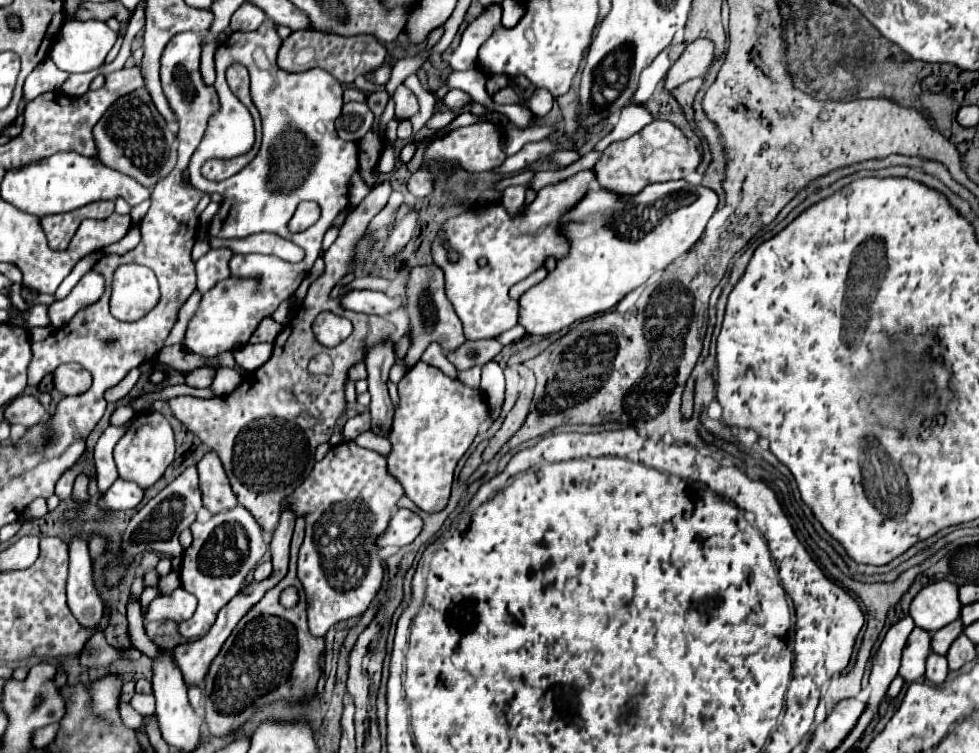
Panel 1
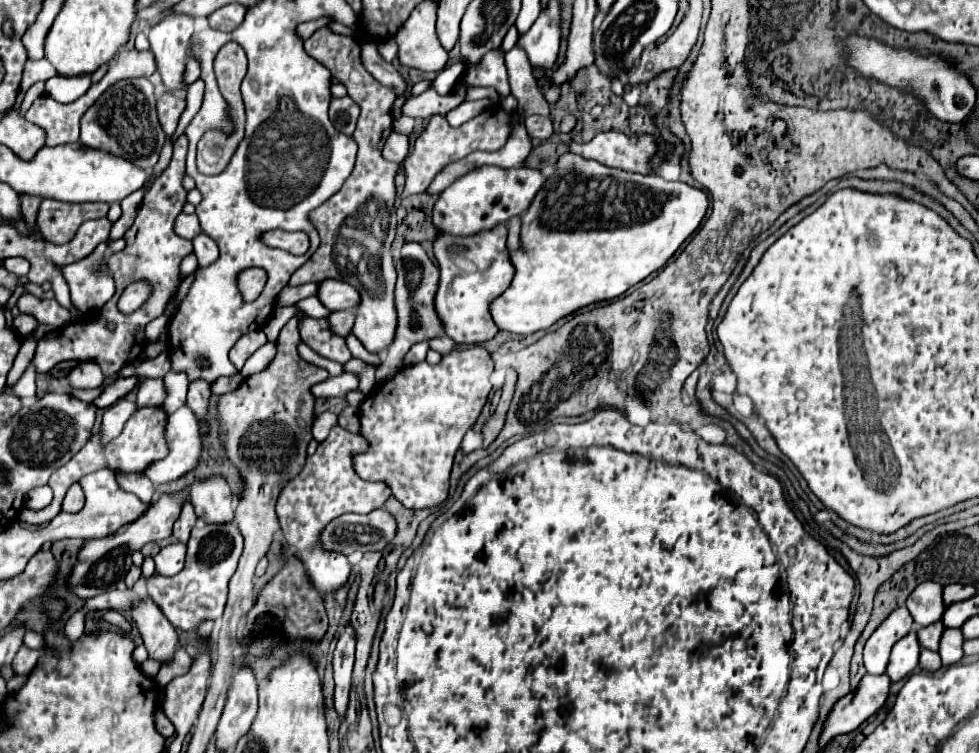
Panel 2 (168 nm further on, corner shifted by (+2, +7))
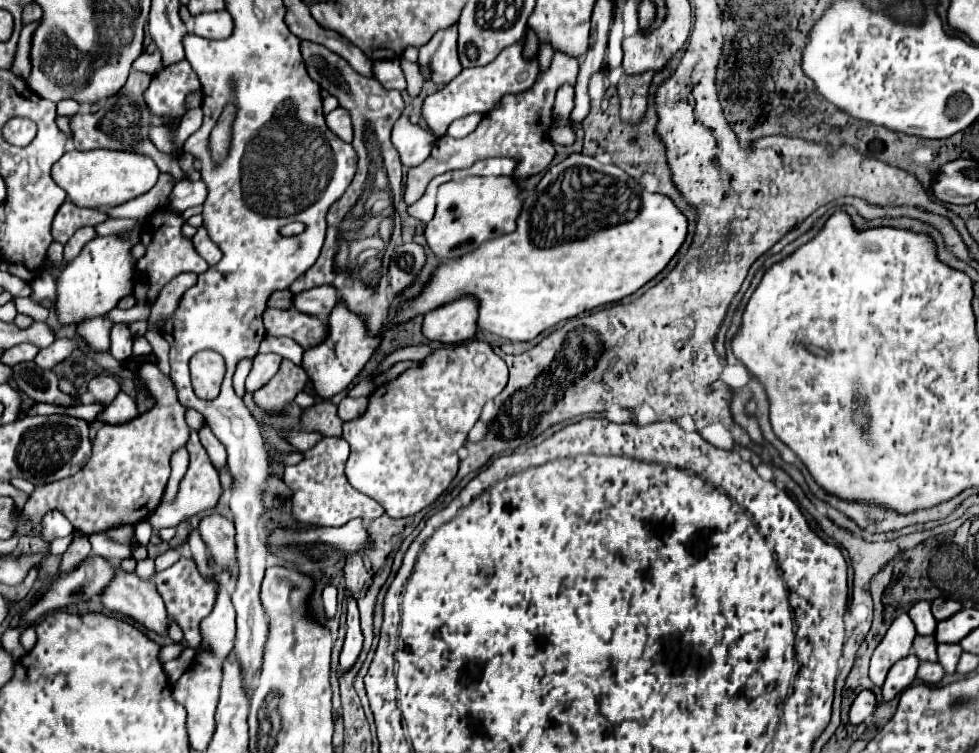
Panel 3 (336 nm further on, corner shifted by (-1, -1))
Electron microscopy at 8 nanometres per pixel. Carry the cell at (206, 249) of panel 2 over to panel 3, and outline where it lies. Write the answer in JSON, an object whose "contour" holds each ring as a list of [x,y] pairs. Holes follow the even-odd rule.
{"contour":[[[201,226],[197,230],[197,234],[193,236],[193,246],[195,250],[199,252],[199,256],[209,264],[209,266],[215,266],[219,260],[221,260],[221,250],[209,240],[207,236],[207,230]]]}

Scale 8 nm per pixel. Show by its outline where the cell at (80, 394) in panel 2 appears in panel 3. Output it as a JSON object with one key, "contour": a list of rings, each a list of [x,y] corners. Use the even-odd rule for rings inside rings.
{"contour":[[[21,362],[15,366],[12,379],[17,384],[17,388],[33,398],[35,402],[47,402],[55,406],[79,406],[81,402],[75,402],[75,398],[67,398],[59,390],[59,380],[51,370],[39,368],[35,362]]]}

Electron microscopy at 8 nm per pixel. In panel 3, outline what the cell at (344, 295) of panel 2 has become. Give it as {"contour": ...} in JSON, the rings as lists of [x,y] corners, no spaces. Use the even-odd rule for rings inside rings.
{"contour":[[[317,286],[307,292],[295,294],[293,308],[303,314],[317,316],[317,318],[325,320],[331,314],[331,310],[339,304],[339,300],[341,298],[333,286]]]}

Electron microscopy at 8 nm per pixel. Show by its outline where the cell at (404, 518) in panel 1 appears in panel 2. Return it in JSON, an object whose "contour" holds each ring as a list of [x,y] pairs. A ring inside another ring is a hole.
{"contour":[[[378,508],[372,514],[342,514],[334,518],[320,534],[320,542],[328,552],[350,556],[352,552],[384,550],[396,534],[394,518]]]}

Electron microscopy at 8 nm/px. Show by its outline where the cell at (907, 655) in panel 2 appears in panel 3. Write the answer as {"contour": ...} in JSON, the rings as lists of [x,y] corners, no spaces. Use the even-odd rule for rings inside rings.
{"contour":[[[909,654],[907,658],[901,658],[899,662],[893,664],[893,668],[887,674],[887,680],[883,684],[883,698],[885,700],[893,700],[899,692],[903,692],[905,688],[911,686],[911,682],[917,676],[917,668],[919,668],[919,658],[915,658],[913,654]]]}

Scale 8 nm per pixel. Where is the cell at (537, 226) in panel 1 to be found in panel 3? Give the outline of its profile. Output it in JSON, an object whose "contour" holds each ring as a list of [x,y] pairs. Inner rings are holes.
{"contour":[[[463,294],[463,298],[455,298],[455,302],[439,306],[439,310],[427,312],[423,320],[423,334],[429,340],[449,346],[459,344],[463,340],[475,340],[479,332],[477,310],[477,298]]]}

